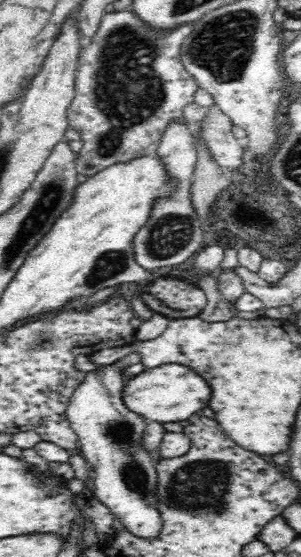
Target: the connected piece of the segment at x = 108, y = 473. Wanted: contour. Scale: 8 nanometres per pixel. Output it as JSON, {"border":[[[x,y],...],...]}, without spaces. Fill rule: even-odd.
{"border":[[[131,352],[113,365],[99,365],[84,374],[67,403],[66,417],[77,435],[81,452],[95,473],[94,497],[105,505],[129,535],[151,541],[163,530],[163,517],[158,510],[156,454],[145,452],[141,444],[147,421],[133,414],[122,401],[123,379],[117,377],[133,364],[142,362]]]}

